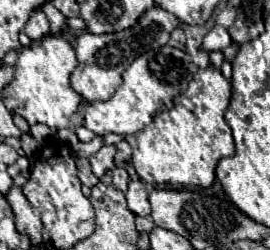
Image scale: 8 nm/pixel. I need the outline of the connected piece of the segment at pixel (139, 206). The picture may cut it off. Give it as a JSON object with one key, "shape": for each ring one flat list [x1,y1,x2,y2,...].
{"shape":[[129,181,129,189,125,193,127,205,135,215,149,215,151,205,149,205,149,193,143,181]]}

